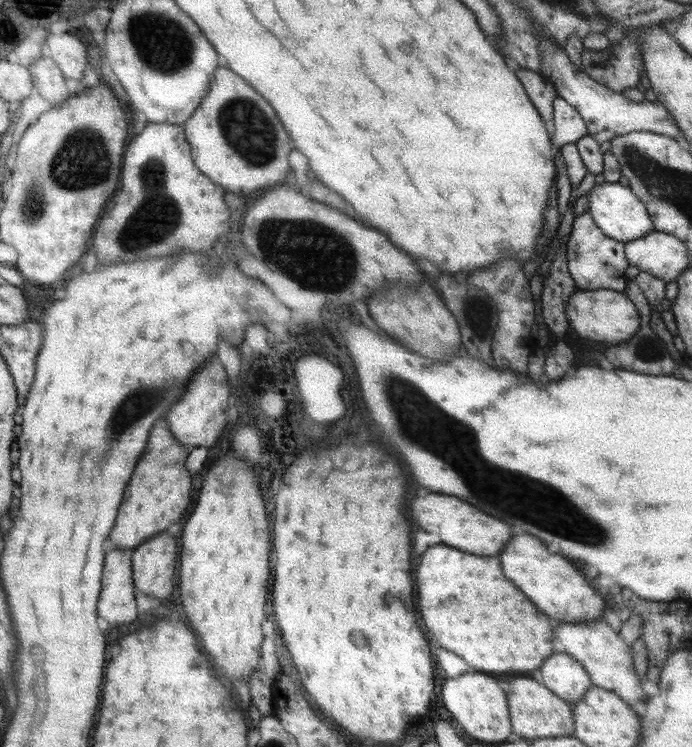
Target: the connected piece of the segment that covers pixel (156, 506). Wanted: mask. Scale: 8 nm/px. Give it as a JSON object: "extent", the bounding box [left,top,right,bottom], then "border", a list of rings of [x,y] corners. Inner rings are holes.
{"extent":[111,416,193,550],"border":[[[167,416],[159,418],[155,430],[151,432],[151,444],[147,446],[145,456],[137,466],[135,478],[127,488],[127,498],[121,506],[117,526],[111,534],[111,540],[119,550],[137,550],[147,540],[169,532],[173,522],[181,520],[193,500],[193,472],[187,466],[189,458],[191,450],[173,434]]]}

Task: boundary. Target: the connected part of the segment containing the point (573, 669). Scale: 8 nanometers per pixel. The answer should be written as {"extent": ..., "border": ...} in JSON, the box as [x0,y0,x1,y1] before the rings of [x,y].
{"extent":[541,652,593,704],"border":[[[569,652],[553,654],[541,670],[545,674],[545,686],[549,686],[555,694],[559,694],[571,704],[581,702],[593,686],[587,676],[587,670],[583,668],[583,662],[579,662]]]}

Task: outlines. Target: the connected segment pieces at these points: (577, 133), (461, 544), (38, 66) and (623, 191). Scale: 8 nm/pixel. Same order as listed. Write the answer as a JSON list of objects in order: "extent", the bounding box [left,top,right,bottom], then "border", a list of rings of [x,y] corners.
[{"extent":[553,98,587,152],"border":[[[565,98],[555,100],[555,122],[557,122],[553,136],[555,152],[557,148],[565,148],[567,144],[577,144],[583,136],[587,136],[583,114]]]},{"extent":[413,494,513,556],"border":[[[429,494],[423,498],[417,496],[417,500],[413,502],[413,520],[419,526],[423,526],[427,532],[441,534],[445,544],[455,546],[459,550],[467,550],[471,554],[499,556],[513,538],[511,526],[505,520],[493,518],[491,514],[473,506],[471,502],[455,496],[443,496],[443,494]]]},{"extent":[29,38,73,106],"border":[[[45,38],[45,44],[43,44],[43,50],[41,50],[43,56],[39,56],[39,60],[35,60],[29,70],[33,72],[33,78],[35,78],[35,86],[37,86],[37,92],[47,100],[51,102],[53,106],[55,104],[65,104],[73,94],[69,92],[67,88],[67,76],[63,72],[63,68],[59,66],[59,62],[51,56],[51,50],[47,46],[47,38]]]},{"extent":[587,182,655,244],"border":[[[603,182],[599,186],[593,186],[587,194],[589,200],[589,214],[595,218],[597,226],[603,230],[607,238],[613,238],[621,244],[635,242],[637,238],[645,238],[655,228],[651,224],[651,214],[647,212],[647,206],[635,196],[635,192],[629,186],[621,186],[619,182]]]}]

